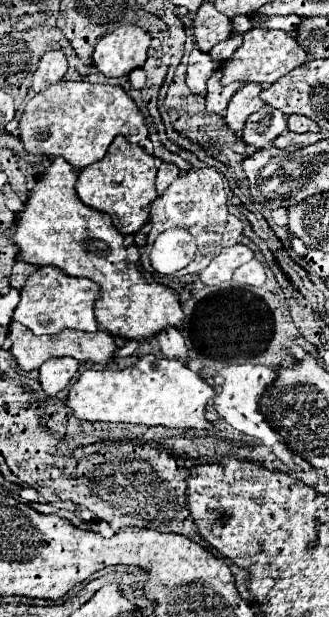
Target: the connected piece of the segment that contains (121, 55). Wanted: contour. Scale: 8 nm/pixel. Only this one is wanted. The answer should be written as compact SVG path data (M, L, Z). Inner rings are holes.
M124 25L100 37L92 53L94 65L106 77L122 77L144 65L150 37L136 25Z

